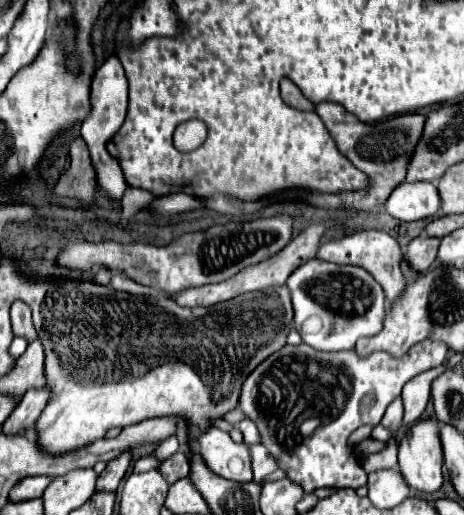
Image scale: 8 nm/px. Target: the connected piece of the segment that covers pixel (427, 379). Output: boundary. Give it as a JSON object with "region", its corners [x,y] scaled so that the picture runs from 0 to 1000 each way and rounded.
{"region":[[[944,711],[914,726],[901,726],[871,750],[871,757],[866,757],[866,777],[871,777],[866,831],[879,831],[879,827],[888,827],[888,819],[905,816],[905,808],[922,784],[922,773],[927,773],[927,746],[948,722],[957,722],[957,711]]]}

